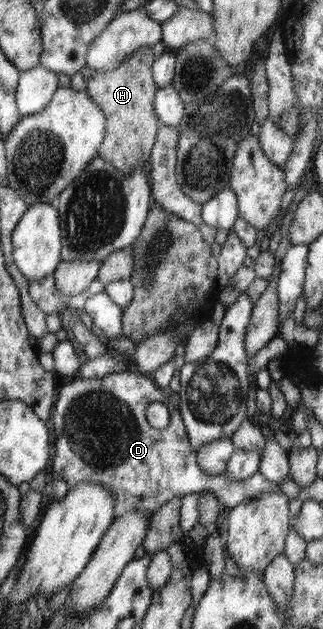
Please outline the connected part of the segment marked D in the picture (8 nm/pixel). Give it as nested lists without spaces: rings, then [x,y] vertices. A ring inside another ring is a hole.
[[[136,371],[117,372],[107,374],[99,379],[73,380],[71,384],[62,386],[60,398],[55,402],[55,411],[51,417],[53,434],[55,434],[55,454],[51,457],[51,476],[53,480],[63,478],[69,488],[76,484],[96,482],[102,484],[112,492],[115,499],[115,520],[131,509],[139,509],[143,513],[153,515],[159,507],[175,499],[191,493],[203,491],[212,492],[225,506],[233,509],[243,502],[258,498],[264,492],[278,490],[280,485],[269,482],[261,473],[257,472],[241,482],[229,482],[226,472],[220,472],[209,476],[198,465],[197,452],[191,449],[187,430],[182,421],[181,414],[175,405],[165,398],[167,392],[155,385],[151,376],[138,374]],[[153,402],[161,402],[167,405],[171,415],[169,426],[164,430],[157,430],[145,418],[147,405]]]

